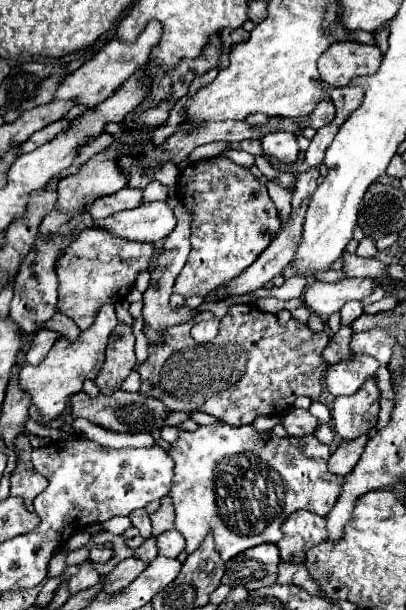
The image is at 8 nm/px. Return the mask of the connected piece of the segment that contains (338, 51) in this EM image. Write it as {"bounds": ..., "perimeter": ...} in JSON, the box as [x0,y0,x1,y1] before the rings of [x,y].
{"bounds":[319,41,381,87],"perimeter":[[[337,41],[319,57],[319,75],[333,87],[345,87],[357,75],[373,75],[381,63],[375,45]]]}

